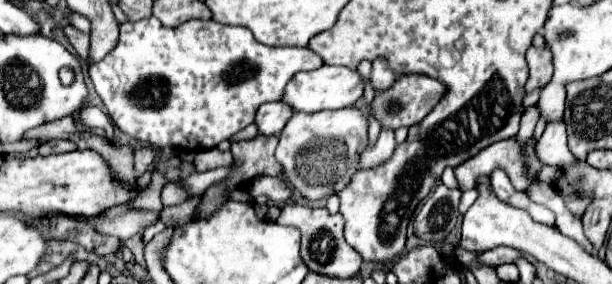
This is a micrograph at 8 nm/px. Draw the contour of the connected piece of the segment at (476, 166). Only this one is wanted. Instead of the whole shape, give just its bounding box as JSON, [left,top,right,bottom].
[454,138,538,192]

